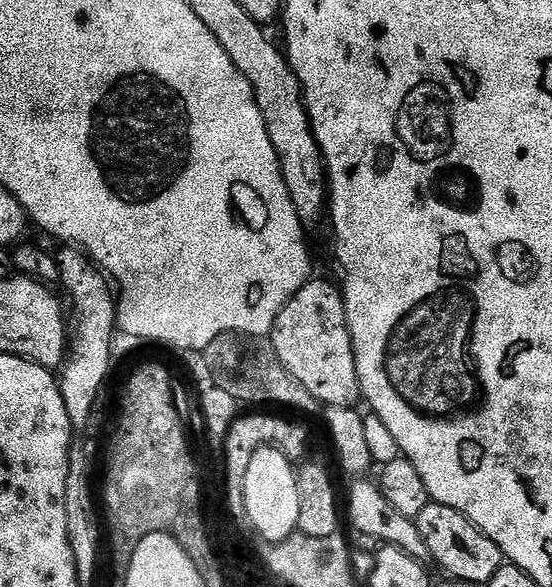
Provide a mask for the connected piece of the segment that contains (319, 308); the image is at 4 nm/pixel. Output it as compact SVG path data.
M311 278L309 283L302 286L300 293L293 295L288 305L280 309L268 338L284 369L288 369L288 373L292 373L292 377L296 377L296 381L300 381L300 385L304 385L304 389L308 389L308 393L312 393L319 404L326 407L354 407L362 399L362 386L356 373L356 357L352 349L344 300L341 290L335 284L333 287L326 279Z

